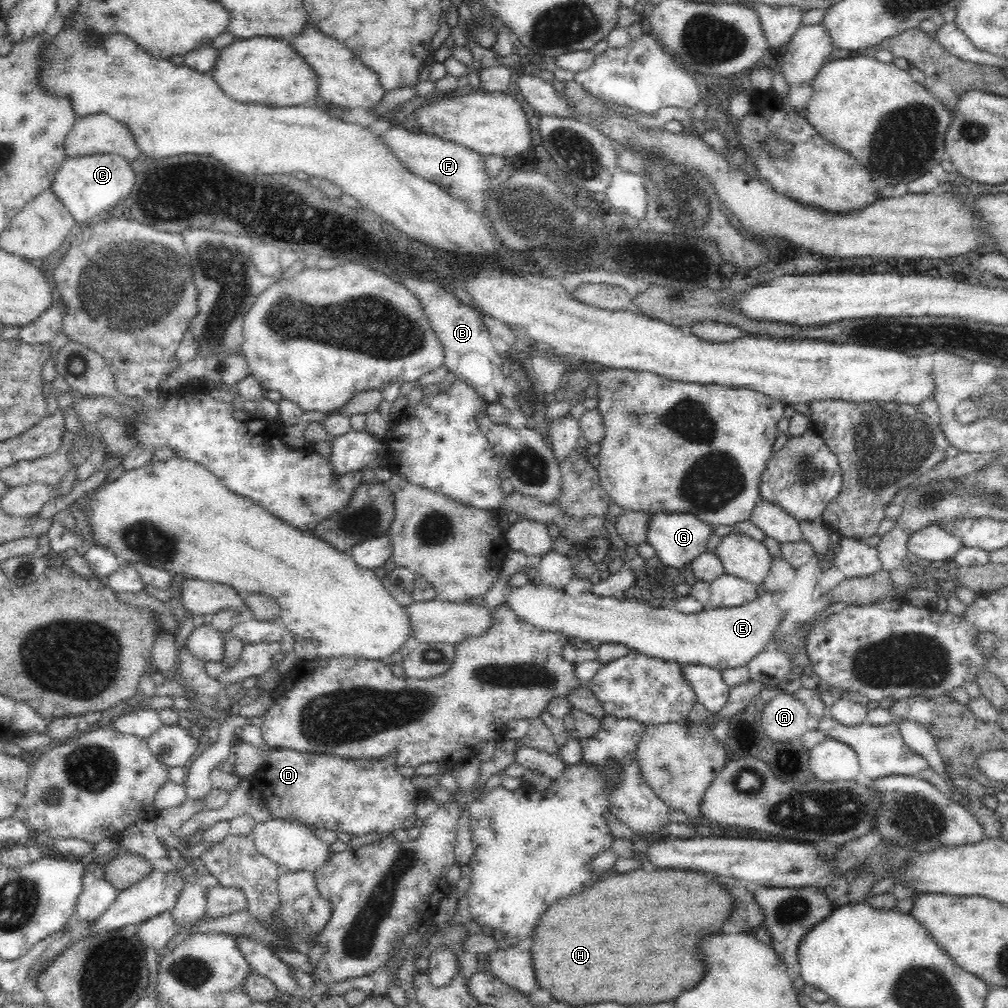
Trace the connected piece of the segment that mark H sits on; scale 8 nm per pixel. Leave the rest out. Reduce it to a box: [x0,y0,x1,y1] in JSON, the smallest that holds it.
[529,868,732,1006]

